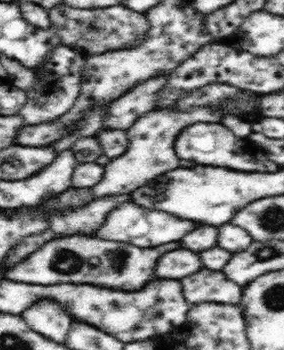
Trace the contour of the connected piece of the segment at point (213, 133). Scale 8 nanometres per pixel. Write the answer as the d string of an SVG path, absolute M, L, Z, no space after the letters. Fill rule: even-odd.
M197 122L184 127L177 137L174 152L179 160L190 160L194 163L201 163L203 157L217 157L215 165L217 167L227 167L227 169L241 169L241 171L261 171L263 167L263 151L261 157L255 159L237 159L237 157L253 157L253 151L247 147L247 139L237 139L225 125L219 123Z

